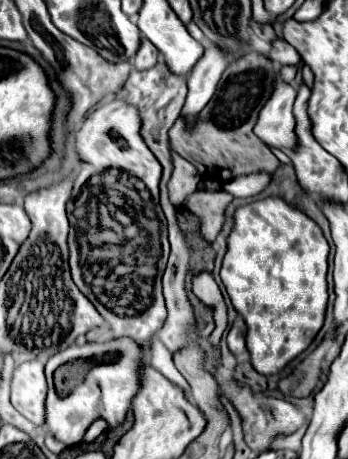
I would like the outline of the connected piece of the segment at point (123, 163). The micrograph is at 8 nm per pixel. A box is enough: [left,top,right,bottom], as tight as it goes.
[72,100,162,214]

